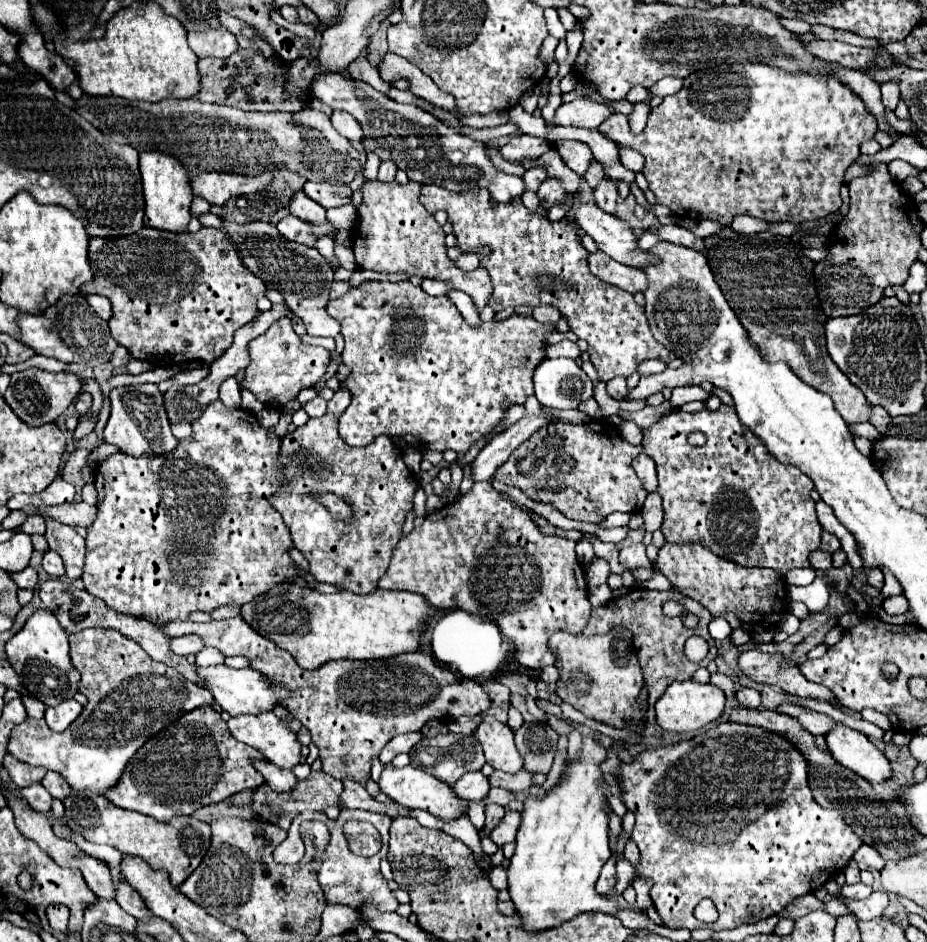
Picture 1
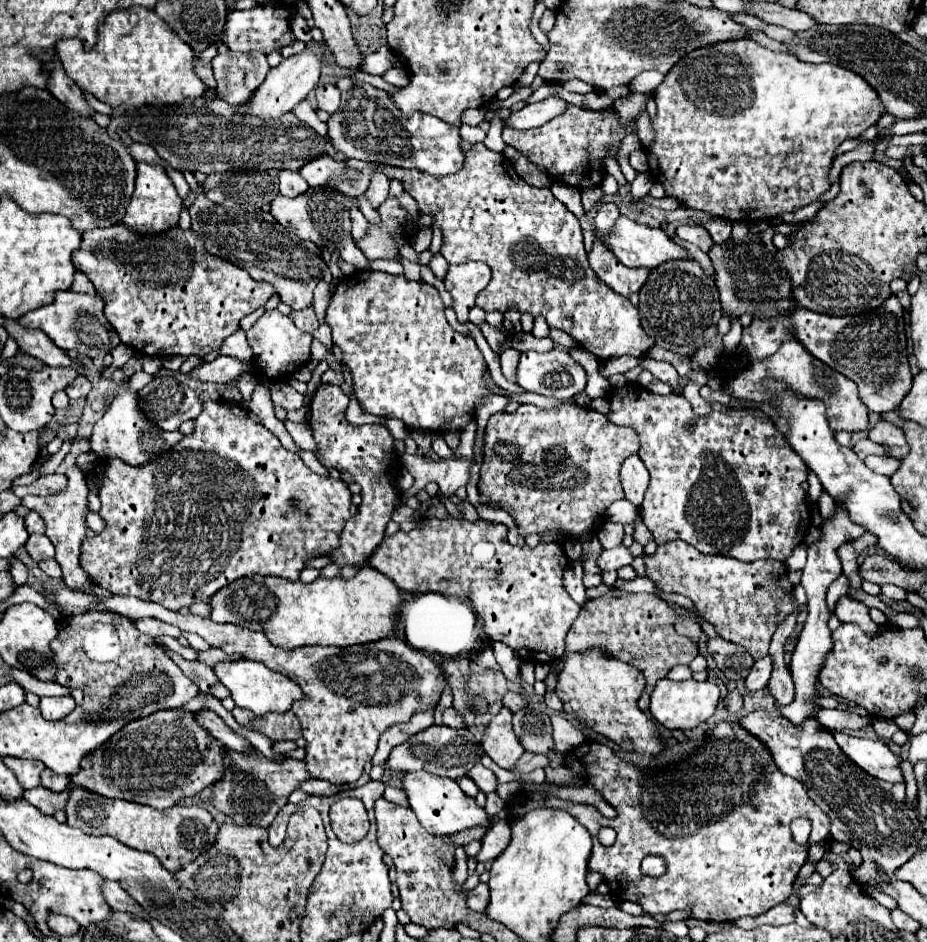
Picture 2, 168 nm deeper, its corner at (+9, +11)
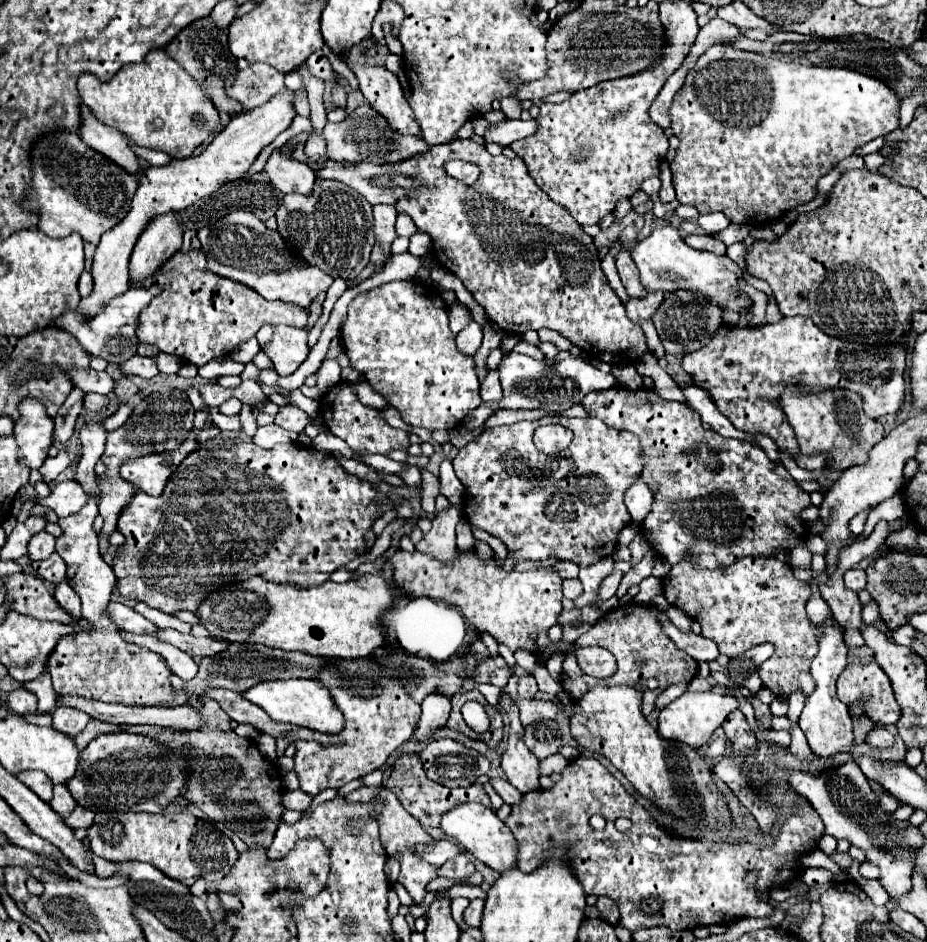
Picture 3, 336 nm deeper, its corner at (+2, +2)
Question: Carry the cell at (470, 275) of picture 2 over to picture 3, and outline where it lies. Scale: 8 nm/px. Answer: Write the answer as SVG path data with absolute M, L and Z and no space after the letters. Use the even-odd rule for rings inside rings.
M470 320L468 326L458 332L456 346L464 354L476 354L476 350L480 348L480 344L482 344L482 328L480 328L478 322Z

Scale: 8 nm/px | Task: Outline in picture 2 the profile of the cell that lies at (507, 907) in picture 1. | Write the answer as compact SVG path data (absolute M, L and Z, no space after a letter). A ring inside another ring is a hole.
M477 883L475 889L469 891L467 895L467 907L471 911L485 911L489 899L489 885L487 883Z

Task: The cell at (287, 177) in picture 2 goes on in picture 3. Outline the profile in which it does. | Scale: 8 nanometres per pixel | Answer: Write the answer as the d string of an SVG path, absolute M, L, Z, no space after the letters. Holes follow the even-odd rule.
M274 150L272 156L266 162L266 172L270 176L270 182L282 190L284 194L310 194L314 188L314 170L306 164L300 164L296 160L288 160L282 156L282 152Z

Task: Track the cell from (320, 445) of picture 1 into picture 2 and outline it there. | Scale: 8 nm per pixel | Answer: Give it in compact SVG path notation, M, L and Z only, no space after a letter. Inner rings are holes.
M321 383L313 395L313 401L309 405L311 409L311 429L313 437L317 441L315 457L325 465L339 471L349 471L355 477L355 483L359 483L363 503L357 511L357 515L345 525L341 533L341 543L335 553L331 553L333 561L339 565L361 565L365 563L377 545L383 541L385 525L391 521L393 507L395 507L395 451L393 451L393 435L389 429L381 423L373 425L351 425L345 419L345 409L349 405L349 395L343 393L337 385L325 385Z

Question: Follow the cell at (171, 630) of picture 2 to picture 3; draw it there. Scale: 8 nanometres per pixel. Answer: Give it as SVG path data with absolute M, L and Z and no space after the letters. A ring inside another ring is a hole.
M112 602L108 606L108 612L112 616L112 620L126 632L132 632L132 634L148 634L152 636L154 632L158 632L158 626L152 624L150 620L146 620L142 614L138 614L136 610L124 606L124 604L118 604L118 602Z

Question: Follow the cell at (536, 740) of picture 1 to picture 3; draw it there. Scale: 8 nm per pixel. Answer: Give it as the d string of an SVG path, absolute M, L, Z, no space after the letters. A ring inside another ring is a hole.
M536 720L530 726L526 726L524 732L524 742L538 760L556 754L560 748L560 740L562 734L556 720Z

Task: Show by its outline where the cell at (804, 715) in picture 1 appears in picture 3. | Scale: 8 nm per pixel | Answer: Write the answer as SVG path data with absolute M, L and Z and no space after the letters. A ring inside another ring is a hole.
M872 728L866 734L866 742L872 746L878 746L878 748L886 748L886 746L894 744L894 736L890 732L886 732L884 728Z

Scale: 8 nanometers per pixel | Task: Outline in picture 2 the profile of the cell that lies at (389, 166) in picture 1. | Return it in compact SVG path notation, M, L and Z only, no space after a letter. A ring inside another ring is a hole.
M375 173L371 179L371 187L365 193L365 197L373 205L373 209L379 209L383 205L383 201L389 197L389 179L385 175Z

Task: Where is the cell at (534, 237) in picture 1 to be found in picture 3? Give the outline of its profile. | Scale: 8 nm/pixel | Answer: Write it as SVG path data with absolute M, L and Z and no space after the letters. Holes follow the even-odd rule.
M454 140L450 144L432 146L426 154L398 164L346 166L326 160L324 166L316 170L316 178L344 182L360 192L372 206L394 204L398 212L406 212L418 230L430 234L432 256L438 266L456 274L474 294L474 300L484 306L488 318L504 332L520 336L526 330L550 328L572 344L580 346L586 356L606 356L610 364L636 364L644 354L650 352L642 328L628 320L622 300L610 288L600 268L598 250L592 238L566 208L550 200L550 196L536 186L522 158L516 156L514 160L508 160L504 154L492 156L484 144L476 144L474 140ZM454 158L474 162L480 168L480 178L472 186L462 184L444 172L444 162Z

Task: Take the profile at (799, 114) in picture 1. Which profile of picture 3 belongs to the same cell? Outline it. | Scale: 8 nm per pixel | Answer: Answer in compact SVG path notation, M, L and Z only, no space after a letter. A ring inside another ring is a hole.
M716 44L708 48L694 68L688 72L684 86L674 94L672 106L670 106L670 128L674 130L674 136L680 140L680 146L676 148L676 156L670 162L672 170L672 184L676 190L676 200L680 204L694 206L700 214L706 212L722 212L730 222L736 224L748 224L748 226L766 226L776 222L784 212L794 210L800 204L806 204L816 198L818 194L818 180L828 174L840 160L850 156L856 148L864 146L866 142L886 136L898 128L898 108L900 100L894 96L894 92L882 84L880 80L874 80L870 76L846 70L846 68L818 68L818 66L802 66L802 64L788 64L782 60L772 60L762 54L744 52L730 48L728 44Z

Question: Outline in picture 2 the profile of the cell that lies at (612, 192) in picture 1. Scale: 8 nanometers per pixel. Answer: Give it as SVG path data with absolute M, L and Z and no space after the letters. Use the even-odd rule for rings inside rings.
M601 203L595 213L595 229L601 233L603 239L609 237L615 221L619 217L619 209L615 203Z

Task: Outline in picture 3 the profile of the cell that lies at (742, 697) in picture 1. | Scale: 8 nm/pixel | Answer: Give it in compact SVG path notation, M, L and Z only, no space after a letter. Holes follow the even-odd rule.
M734 710L722 724L726 738L732 742L734 746L734 754L740 756L748 756L750 750L756 748L756 736L746 720L746 716L740 710Z

